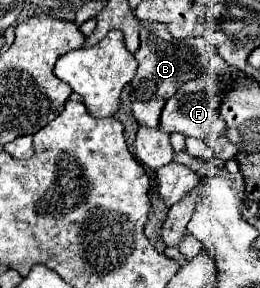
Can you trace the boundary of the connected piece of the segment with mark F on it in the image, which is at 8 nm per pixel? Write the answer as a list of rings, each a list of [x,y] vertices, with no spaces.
[[[208,73],[208,75],[200,75],[194,81],[188,81],[180,87],[180,91],[176,91],[176,95],[172,95],[160,115],[160,127],[164,127],[164,131],[168,133],[182,133],[186,137],[196,137],[196,139],[206,139],[210,137],[222,137],[226,131],[226,123],[220,117],[220,105],[224,99],[224,93],[234,87],[238,83],[238,79],[234,75],[220,75],[220,73]]]

